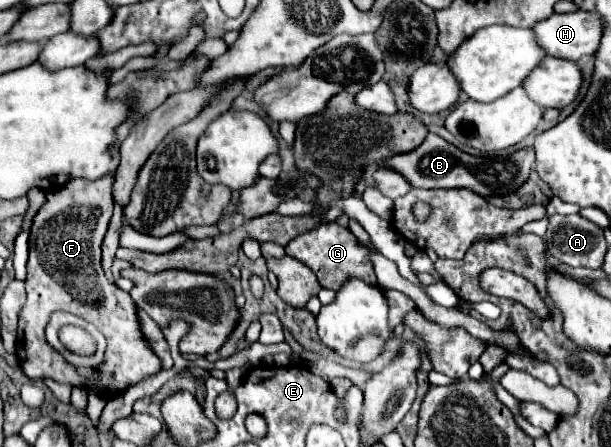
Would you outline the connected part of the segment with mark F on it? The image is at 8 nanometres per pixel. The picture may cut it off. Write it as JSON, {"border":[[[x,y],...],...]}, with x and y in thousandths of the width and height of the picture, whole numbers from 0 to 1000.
{"border":[[[170,394],[167,403],[118,403],[108,407],[105,421],[92,430],[75,430],[75,456],[65,465],[65,474],[52,492],[52,515],[49,515],[49,577],[46,577],[46,626],[43,626],[43,680],[29,698],[29,774],[26,792],[33,801],[33,823],[46,837],[52,850],[65,850],[72,841],[98,855],[98,859],[115,859],[115,864],[144,864],[137,846],[128,841],[124,823],[118,814],[108,814],[101,796],[75,765],[72,756],[72,734],[79,725],[79,707],[88,694],[108,694],[121,707],[131,707],[144,720],[151,720],[177,761],[173,779],[173,801],[167,823],[157,828],[157,850],[154,864],[160,872],[173,877],[200,877],[209,864],[262,832],[262,805],[259,796],[245,783],[242,765],[236,761],[223,707],[223,685],[216,680],[213,658],[196,649],[187,631],[180,631],[164,595],[164,546],[173,523],[180,483],[183,483],[183,403],[180,394]]]}

